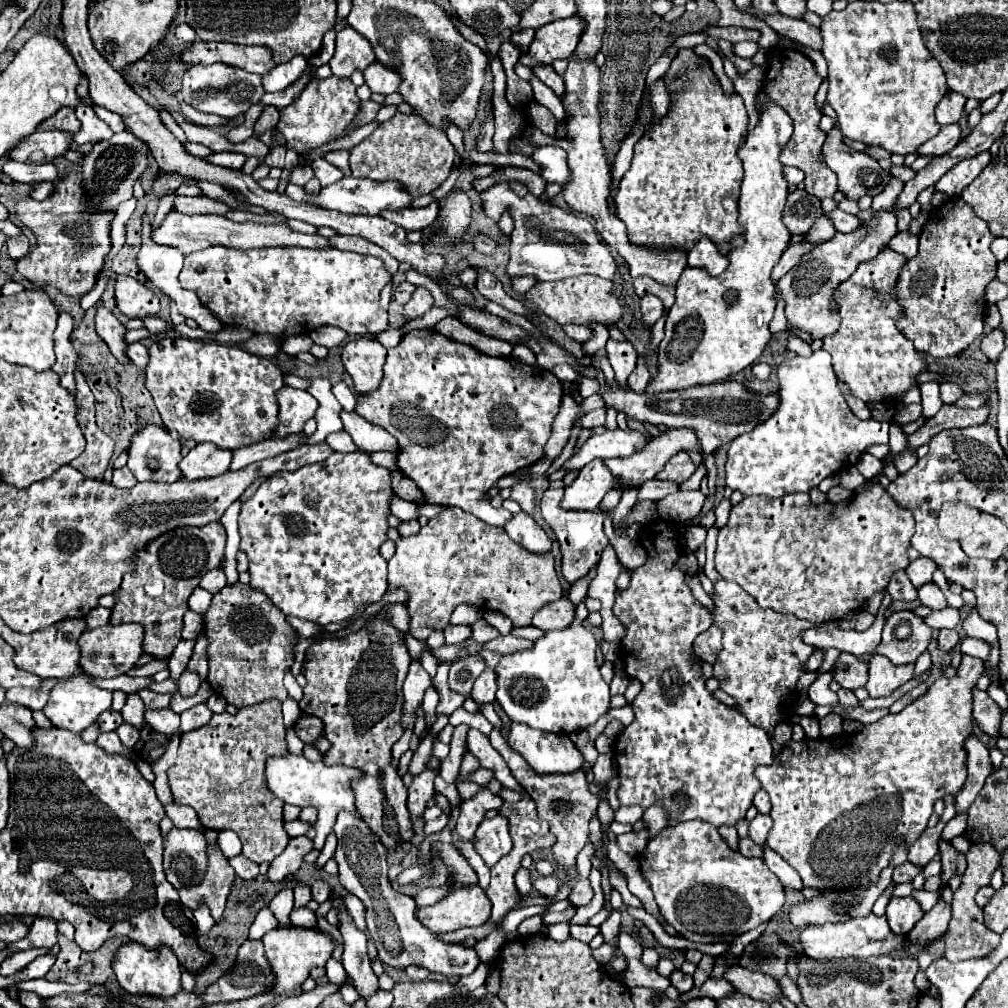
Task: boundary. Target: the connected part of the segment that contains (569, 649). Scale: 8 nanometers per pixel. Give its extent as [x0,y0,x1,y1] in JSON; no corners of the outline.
[478,598,610,735]

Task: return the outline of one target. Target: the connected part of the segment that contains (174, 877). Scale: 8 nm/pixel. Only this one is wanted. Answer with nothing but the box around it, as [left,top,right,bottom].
[164,829,208,887]

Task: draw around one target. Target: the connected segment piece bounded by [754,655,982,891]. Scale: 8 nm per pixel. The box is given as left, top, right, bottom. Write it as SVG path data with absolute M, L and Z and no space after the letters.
M962 655L962 663L958 667L958 677L956 679L938 679L938 681L934 681L934 685L928 687L926 695L922 695L920 699L916 699L910 705L906 705L900 713L886 715L886 717L882 717L876 723L866 725L856 735L842 733L842 735L830 737L830 739L808 739L808 737L802 739L802 741L790 739L782 747L782 751L774 757L772 765L760 765L756 769L754 775L760 781L760 787L770 795L770 801L772 801L770 817L774 821L774 827L772 827L772 831L768 835L766 845L772 851L776 851L788 865L792 865L798 871L798 875L802 877L804 887L814 887L814 889L820 889L820 891L840 889L840 887L864 887L866 889L870 883L876 883L880 871L884 867L888 867L890 859L896 853L898 837L904 837L906 847L910 847L920 837L920 833L926 829L928 817L932 815L934 801L942 799L948 793L958 793L962 789L962 785L966 781L966 763L964 763L964 747L962 747L962 743L972 733L972 695L970 695L970 689L976 685L976 679L978 679L980 673L982 673L982 659L976 659L976 657L970 657L970 655Z

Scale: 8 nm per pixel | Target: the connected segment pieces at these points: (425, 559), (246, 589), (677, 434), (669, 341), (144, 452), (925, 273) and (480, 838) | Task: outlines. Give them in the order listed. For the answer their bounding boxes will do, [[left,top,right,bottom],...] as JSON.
[[388,507,562,641],[204,583,298,707],[604,429,702,487],[645,89,792,395],[128,425,182,483],[900,197,998,357],[474,815,512,867]]

